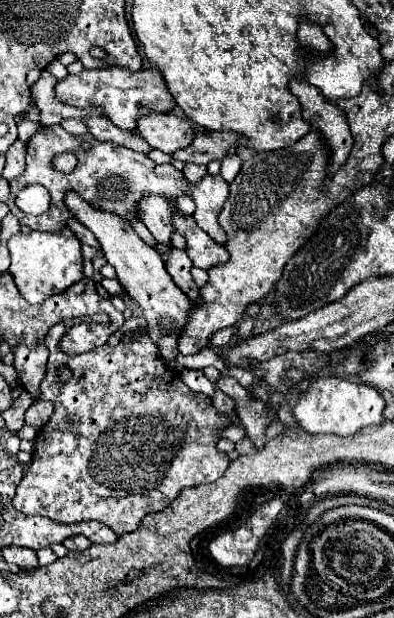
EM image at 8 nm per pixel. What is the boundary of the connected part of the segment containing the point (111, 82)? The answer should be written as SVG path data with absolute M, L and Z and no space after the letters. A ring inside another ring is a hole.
M119 67L109 69L83 69L81 75L67 75L63 81L55 85L55 97L61 103L87 107L87 105L101 105L105 109L105 117L109 117L117 127L135 131L135 119L153 111L165 113L173 109L173 97L167 93L163 75L155 67L145 67L139 73L131 73Z

